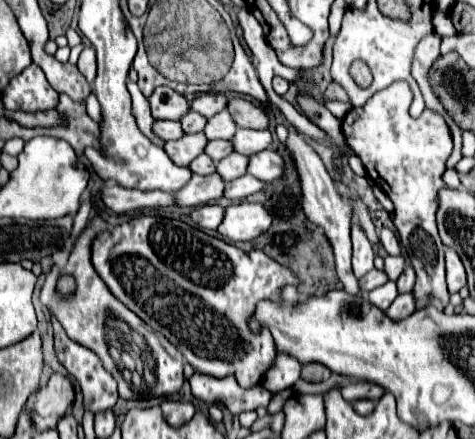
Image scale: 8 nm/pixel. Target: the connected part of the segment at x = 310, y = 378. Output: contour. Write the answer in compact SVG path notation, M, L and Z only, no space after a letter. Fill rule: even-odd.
M306 364L302 368L300 378L306 380L306 382L324 382L324 380L330 378L330 370L326 366L322 366L322 364Z

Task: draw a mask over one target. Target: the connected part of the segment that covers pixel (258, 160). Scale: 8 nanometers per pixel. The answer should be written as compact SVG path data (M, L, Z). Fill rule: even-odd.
M266 148L262 152L256 152L254 156L250 156L250 164L246 168L254 178L262 180L262 182L270 182L274 178L280 178L284 172L284 162L280 158L278 152Z

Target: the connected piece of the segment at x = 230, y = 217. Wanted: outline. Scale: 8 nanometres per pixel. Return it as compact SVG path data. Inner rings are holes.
M232 204L224 210L222 226L218 226L218 232L236 242L236 240L254 240L262 232L266 232L272 224L272 218L268 210L262 204Z

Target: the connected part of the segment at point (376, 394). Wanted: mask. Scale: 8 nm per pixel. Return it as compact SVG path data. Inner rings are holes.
M348 382L342 386L342 396L348 402L360 400L360 398L368 398L368 400L376 402L382 394L384 394L384 390L378 388L376 384L370 384L370 382Z

